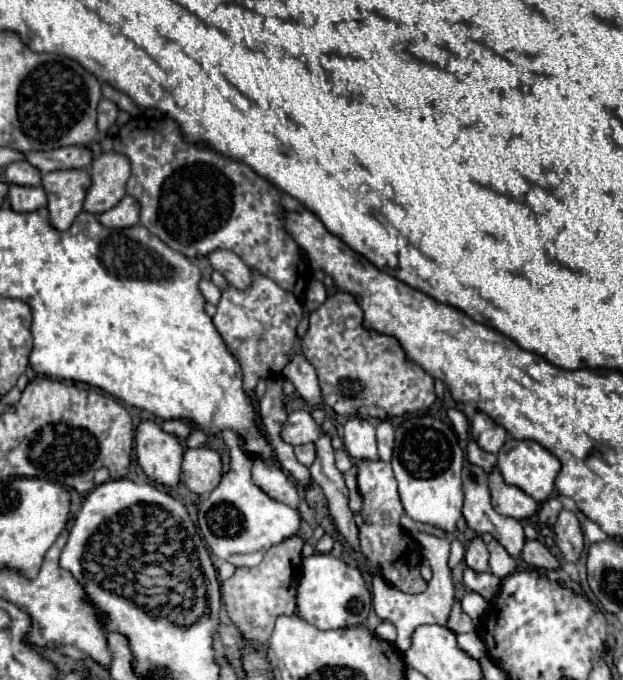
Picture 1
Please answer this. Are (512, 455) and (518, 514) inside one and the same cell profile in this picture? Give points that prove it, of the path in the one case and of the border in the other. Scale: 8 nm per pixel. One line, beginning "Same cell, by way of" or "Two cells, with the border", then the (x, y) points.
Two cells, with the border (498, 467), (503, 480), (507, 484), (517, 486), (519, 490), (523, 490), (527, 496), (533, 498), (540, 505)

